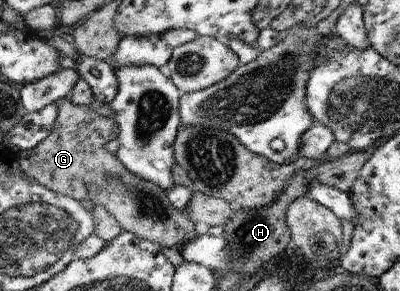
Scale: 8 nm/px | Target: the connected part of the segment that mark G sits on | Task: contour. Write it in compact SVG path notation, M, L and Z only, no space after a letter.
M69 96L57 99L55 103L58 115L48 135L36 147L19 150L20 171L54 193L102 206L121 230L160 247L174 247L177 251L196 235L194 223L172 207L158 185L132 175L114 154L104 152L102 146L113 139L110 119L98 115L88 106L74 105Z

